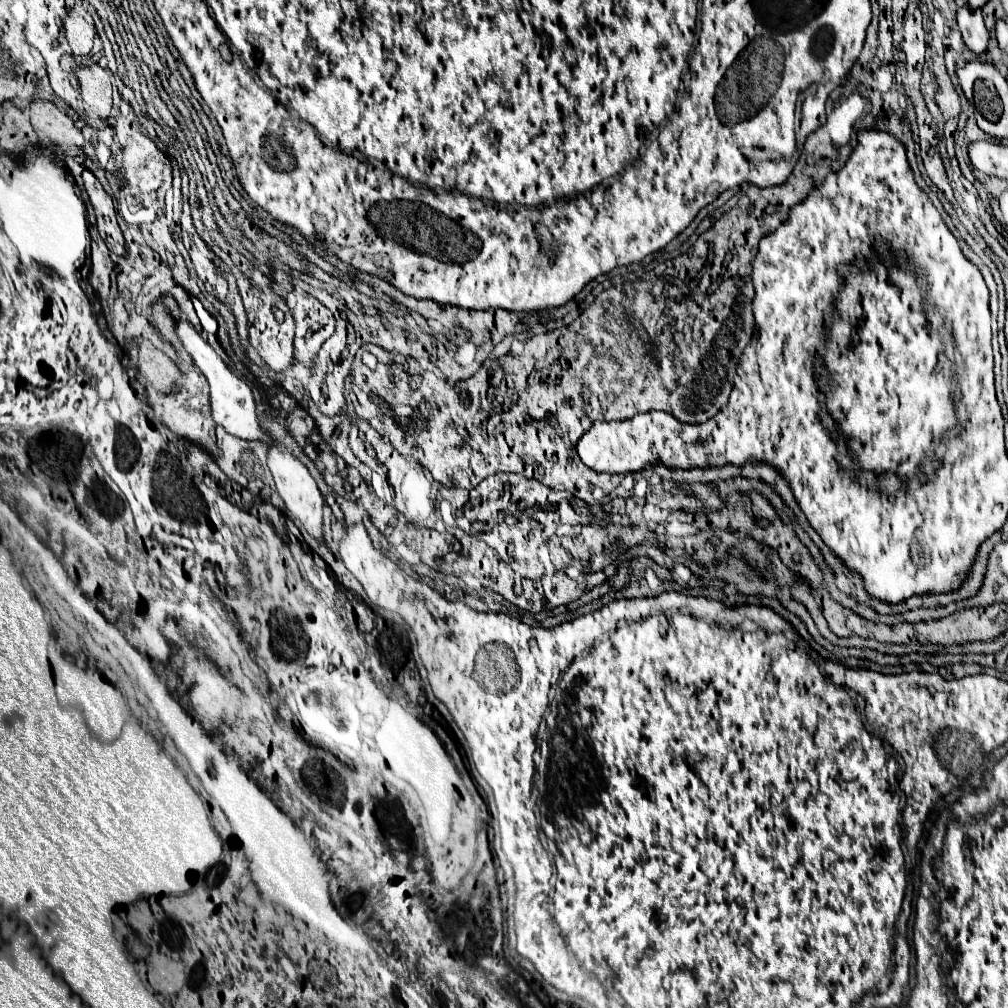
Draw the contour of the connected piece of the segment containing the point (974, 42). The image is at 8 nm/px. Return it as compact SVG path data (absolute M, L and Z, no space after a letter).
M960 7L960 11L958 11L958 25L960 25L962 39L964 39L966 47L972 53L982 55L988 49L990 33L988 33L988 29L984 25L980 9L978 11L968 11L966 7Z

